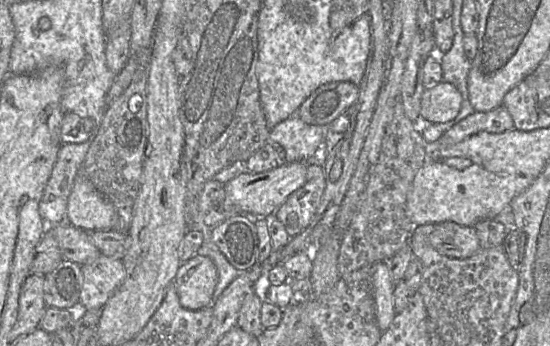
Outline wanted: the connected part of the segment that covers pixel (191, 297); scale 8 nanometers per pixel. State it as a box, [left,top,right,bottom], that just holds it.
[174,254,217,310]

